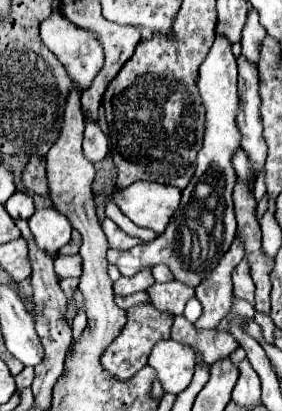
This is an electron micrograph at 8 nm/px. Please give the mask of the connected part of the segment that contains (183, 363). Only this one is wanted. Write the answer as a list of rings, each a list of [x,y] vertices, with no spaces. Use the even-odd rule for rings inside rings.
[[[160,341],[152,349],[148,365],[156,369],[158,381],[162,383],[166,393],[182,393],[194,375],[196,353],[192,347],[178,341]]]

